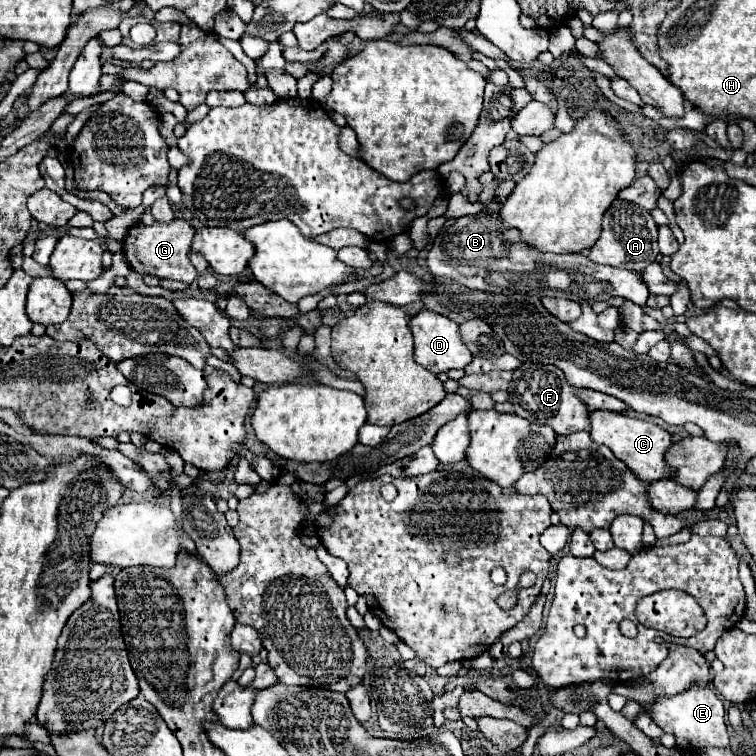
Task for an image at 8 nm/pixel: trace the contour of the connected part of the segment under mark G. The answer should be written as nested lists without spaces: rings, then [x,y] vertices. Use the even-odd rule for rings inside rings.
[[[174,219],[170,223],[154,223],[142,225],[136,223],[130,227],[126,241],[124,241],[124,255],[130,267],[142,275],[156,275],[160,279],[174,279],[192,283],[198,277],[198,271],[188,259],[188,251],[194,239],[194,229],[184,219]]]

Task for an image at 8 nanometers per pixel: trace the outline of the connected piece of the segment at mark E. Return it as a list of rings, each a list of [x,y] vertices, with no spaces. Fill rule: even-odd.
[[[694,685],[684,693],[672,695],[672,697],[656,697],[652,705],[642,705],[634,699],[628,699],[622,715],[626,719],[636,719],[636,715],[648,711],[650,717],[656,721],[656,725],[662,727],[662,731],[672,733],[676,737],[676,747],[686,749],[690,753],[698,753],[706,747],[730,747],[730,731],[726,725],[726,707],[720,701],[720,697],[708,687],[708,685]]]

